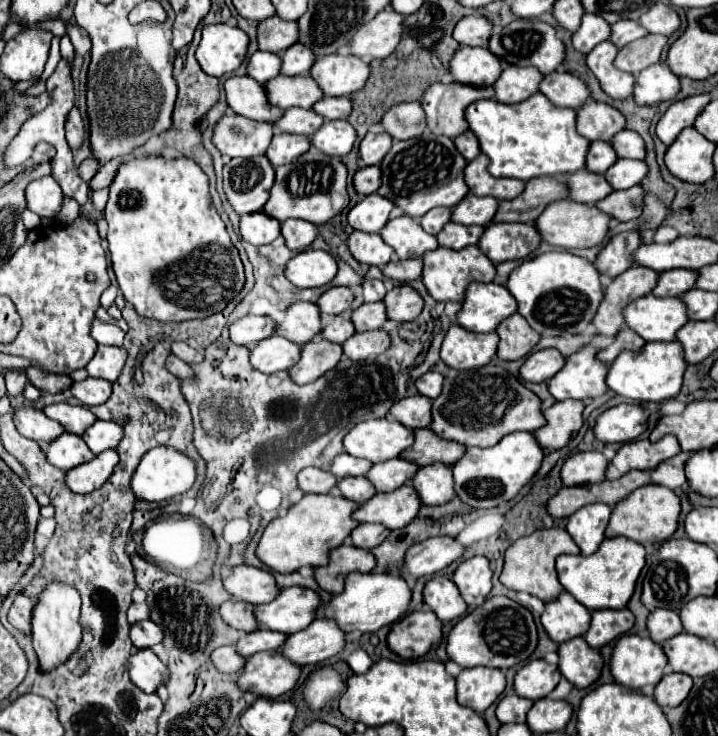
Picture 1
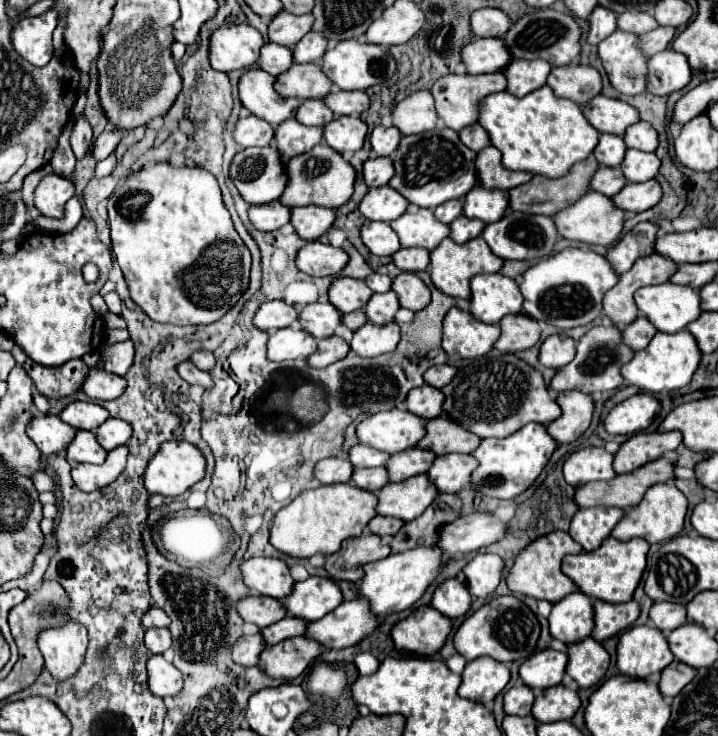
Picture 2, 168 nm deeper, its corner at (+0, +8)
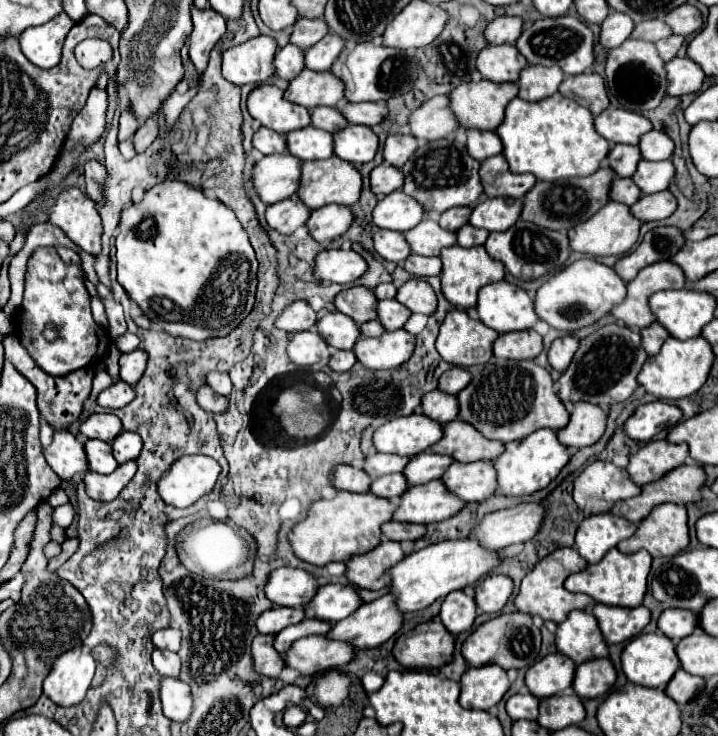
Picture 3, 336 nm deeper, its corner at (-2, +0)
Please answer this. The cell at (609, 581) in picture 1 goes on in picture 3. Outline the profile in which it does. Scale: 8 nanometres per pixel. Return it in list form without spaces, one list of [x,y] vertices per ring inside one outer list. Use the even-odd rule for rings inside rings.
[[[611,549],[599,563],[587,565],[585,571],[573,573],[565,581],[565,589],[573,593],[585,593],[597,603],[617,605],[617,607],[639,607],[647,591],[647,577],[651,571],[651,555],[641,549],[637,553],[625,555],[619,549]]]

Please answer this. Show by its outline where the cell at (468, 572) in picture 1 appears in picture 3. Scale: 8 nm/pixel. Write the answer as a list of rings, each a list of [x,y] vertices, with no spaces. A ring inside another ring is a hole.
[[[489,575],[475,587],[475,601],[483,613],[499,613],[513,593],[513,581],[507,575]]]

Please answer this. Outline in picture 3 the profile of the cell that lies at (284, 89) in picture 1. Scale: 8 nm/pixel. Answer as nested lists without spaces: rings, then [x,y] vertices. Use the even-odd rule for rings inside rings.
[[[303,69],[301,75],[289,83],[285,99],[307,109],[315,109],[319,105],[335,107],[343,99],[343,89],[343,83],[331,71]]]

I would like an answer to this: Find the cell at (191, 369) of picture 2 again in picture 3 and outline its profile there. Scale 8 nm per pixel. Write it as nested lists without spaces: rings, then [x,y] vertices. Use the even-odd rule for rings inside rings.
[[[203,385],[199,391],[197,391],[197,401],[199,405],[209,411],[209,413],[223,413],[229,405],[227,405],[227,397],[221,397],[217,395],[209,385]]]

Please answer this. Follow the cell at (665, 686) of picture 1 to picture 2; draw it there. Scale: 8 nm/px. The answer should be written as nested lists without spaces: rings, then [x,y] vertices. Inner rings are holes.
[[[673,661],[661,671],[661,681],[659,681],[659,691],[663,697],[675,697],[679,691],[695,677],[695,669],[687,667],[681,661]]]

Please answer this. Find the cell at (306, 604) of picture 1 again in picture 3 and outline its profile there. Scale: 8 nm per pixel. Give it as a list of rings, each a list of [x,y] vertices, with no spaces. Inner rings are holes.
[[[325,585],[319,587],[317,595],[311,599],[307,609],[315,611],[317,619],[337,623],[359,609],[361,597],[351,585]]]

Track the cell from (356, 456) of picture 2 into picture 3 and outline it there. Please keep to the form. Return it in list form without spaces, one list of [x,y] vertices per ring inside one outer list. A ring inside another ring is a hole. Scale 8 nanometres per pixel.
[[[377,453],[377,455],[365,459],[363,469],[369,473],[371,479],[377,479],[377,477],[381,477],[381,475],[389,475],[389,473],[399,473],[399,471],[403,471],[407,463],[409,463],[409,457]]]

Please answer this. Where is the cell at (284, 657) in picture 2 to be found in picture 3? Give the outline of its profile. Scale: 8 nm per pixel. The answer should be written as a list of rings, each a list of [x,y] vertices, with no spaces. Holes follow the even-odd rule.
[[[313,635],[309,639],[295,641],[285,655],[285,663],[287,667],[297,669],[301,675],[315,675],[327,669],[343,667],[353,657],[353,645],[345,645],[345,641],[333,641],[325,635]]]

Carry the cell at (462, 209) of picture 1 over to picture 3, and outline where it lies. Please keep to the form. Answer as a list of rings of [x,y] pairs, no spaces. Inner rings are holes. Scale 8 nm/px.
[[[505,197],[485,199],[473,209],[469,223],[473,227],[481,227],[487,231],[505,231],[511,225],[515,225],[515,221],[521,215],[521,209],[523,209],[521,199],[505,199]]]

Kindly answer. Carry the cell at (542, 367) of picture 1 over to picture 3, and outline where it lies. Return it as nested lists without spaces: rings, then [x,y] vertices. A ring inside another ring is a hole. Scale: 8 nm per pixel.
[[[565,335],[565,337],[559,337],[551,343],[551,349],[547,353],[549,357],[549,365],[557,371],[565,371],[567,365],[571,363],[575,351],[577,351],[577,345],[579,345],[579,339],[575,335]]]

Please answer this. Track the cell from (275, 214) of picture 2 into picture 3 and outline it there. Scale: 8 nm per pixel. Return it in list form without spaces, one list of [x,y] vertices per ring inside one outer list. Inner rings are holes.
[[[297,193],[285,201],[273,203],[267,209],[269,227],[277,229],[283,235],[291,235],[297,227],[305,225],[311,215],[311,209],[305,209],[305,203],[297,197]]]

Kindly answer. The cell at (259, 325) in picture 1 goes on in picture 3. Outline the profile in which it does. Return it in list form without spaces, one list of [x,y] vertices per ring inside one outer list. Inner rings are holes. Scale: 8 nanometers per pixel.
[[[295,301],[279,315],[275,325],[287,333],[295,333],[295,331],[315,329],[317,319],[319,319],[319,313],[313,311],[307,301]]]

